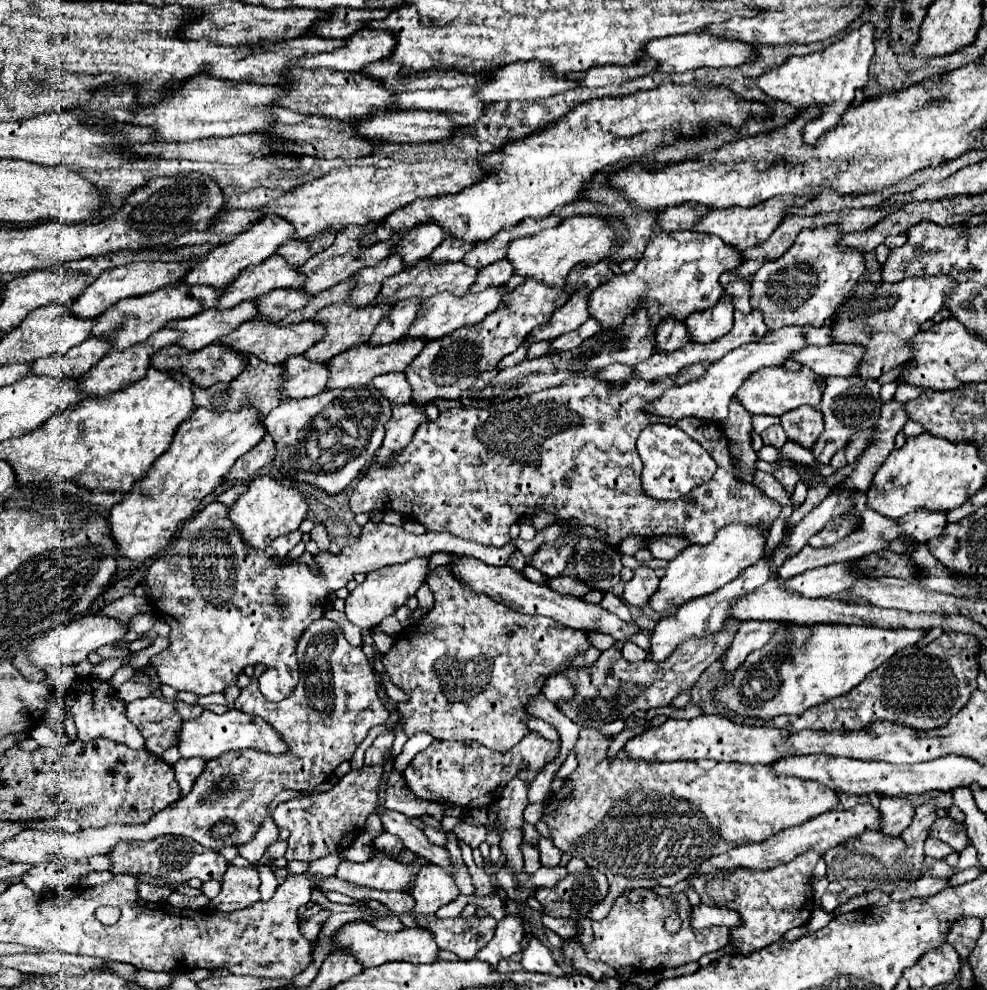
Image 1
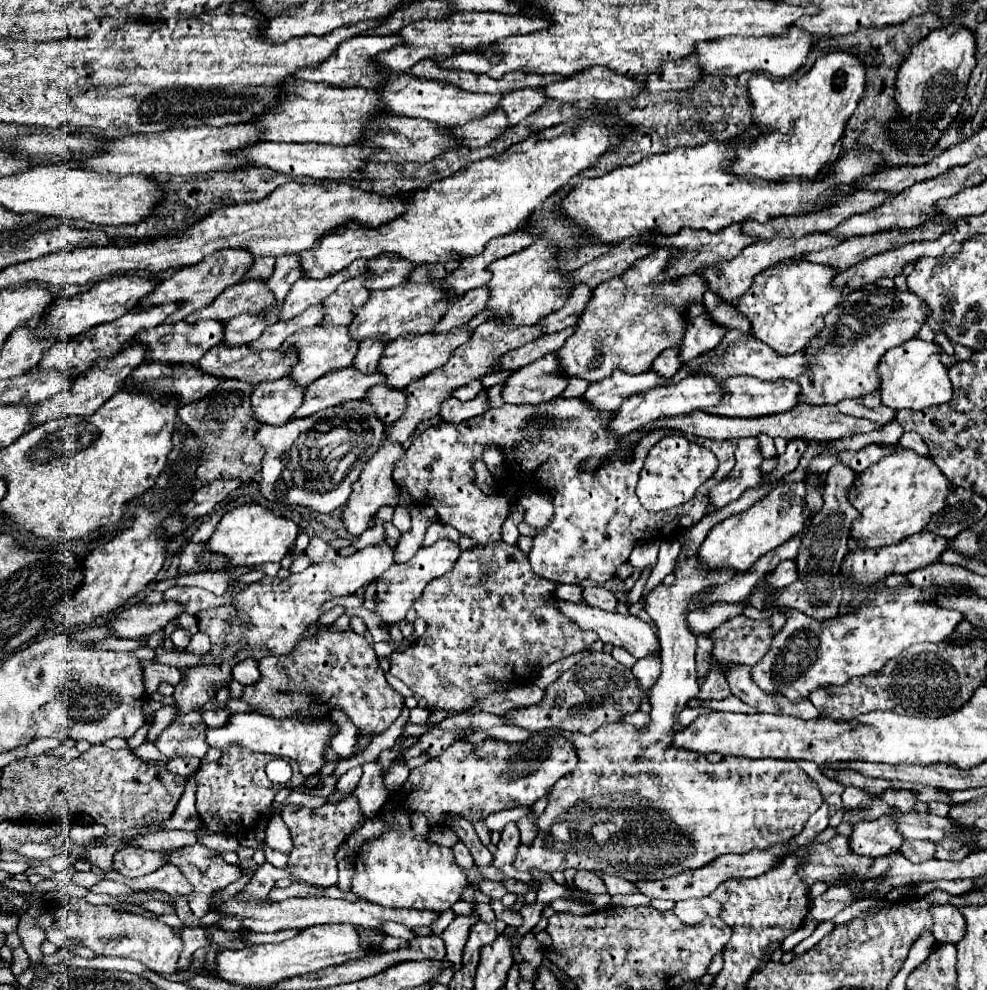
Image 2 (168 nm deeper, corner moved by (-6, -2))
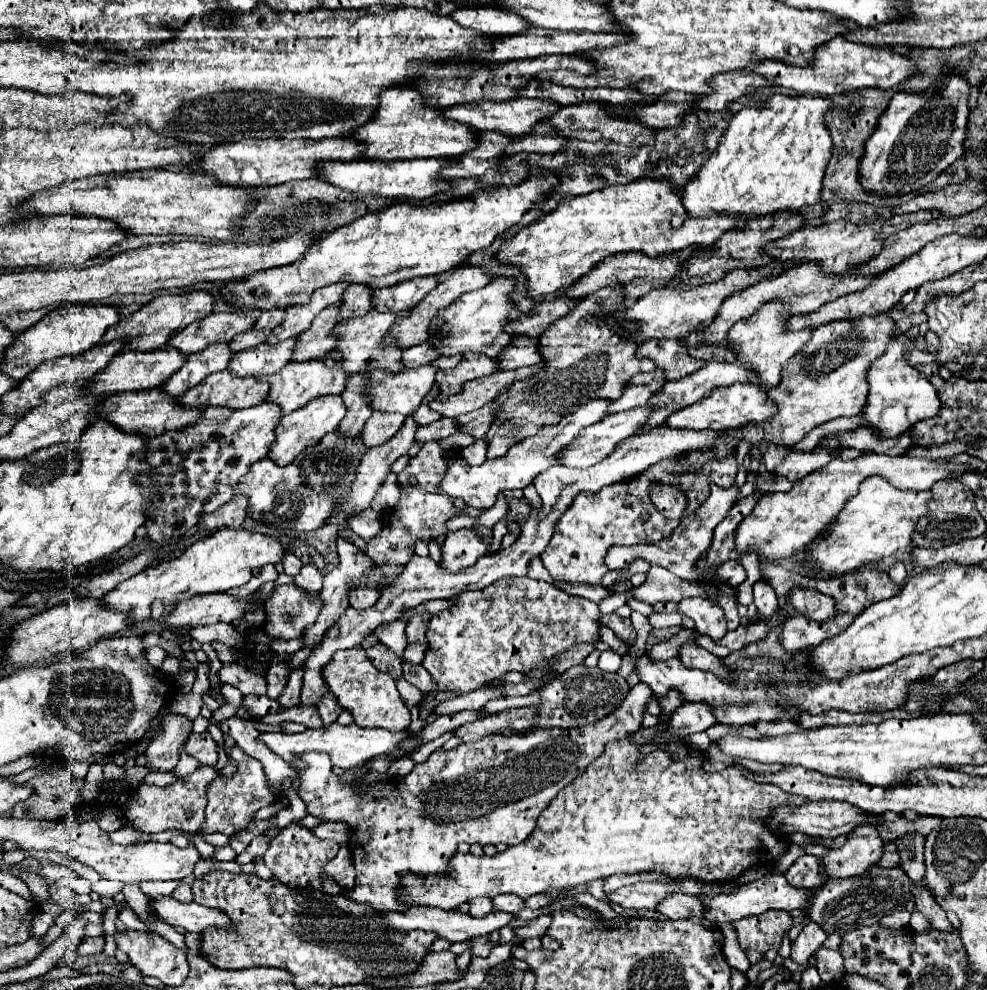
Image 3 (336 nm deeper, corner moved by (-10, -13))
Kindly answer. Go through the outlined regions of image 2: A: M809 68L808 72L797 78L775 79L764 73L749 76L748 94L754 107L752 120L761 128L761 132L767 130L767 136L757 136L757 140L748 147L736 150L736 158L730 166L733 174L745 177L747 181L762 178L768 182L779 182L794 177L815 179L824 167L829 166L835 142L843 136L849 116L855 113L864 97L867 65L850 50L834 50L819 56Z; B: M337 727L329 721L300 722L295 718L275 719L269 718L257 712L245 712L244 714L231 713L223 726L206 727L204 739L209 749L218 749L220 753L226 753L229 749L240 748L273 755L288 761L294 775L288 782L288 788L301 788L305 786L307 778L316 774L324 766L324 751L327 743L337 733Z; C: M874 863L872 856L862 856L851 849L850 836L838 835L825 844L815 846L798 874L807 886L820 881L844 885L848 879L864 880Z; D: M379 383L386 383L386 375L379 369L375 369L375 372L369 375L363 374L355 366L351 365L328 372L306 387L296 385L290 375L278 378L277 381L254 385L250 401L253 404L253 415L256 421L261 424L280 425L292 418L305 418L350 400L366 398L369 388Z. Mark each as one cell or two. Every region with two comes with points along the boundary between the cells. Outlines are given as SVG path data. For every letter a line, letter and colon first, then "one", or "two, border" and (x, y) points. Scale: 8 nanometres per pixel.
A: one
B: two, border (287, 760), (289, 758), (293, 759), (299, 765), (300, 771), (308, 776)
C: one
D: two, border (306, 387), (302, 402), (292, 417)

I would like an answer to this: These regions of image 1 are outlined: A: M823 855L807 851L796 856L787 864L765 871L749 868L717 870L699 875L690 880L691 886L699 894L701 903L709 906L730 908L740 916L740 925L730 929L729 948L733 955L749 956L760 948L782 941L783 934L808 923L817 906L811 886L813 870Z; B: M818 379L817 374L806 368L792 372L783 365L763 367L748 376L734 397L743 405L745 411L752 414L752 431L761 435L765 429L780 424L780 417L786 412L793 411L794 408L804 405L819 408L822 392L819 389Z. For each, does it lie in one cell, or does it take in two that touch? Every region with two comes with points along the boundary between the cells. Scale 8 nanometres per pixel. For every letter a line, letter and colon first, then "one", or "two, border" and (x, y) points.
A: one
B: two, border (752, 415), (768, 414), (779, 417)

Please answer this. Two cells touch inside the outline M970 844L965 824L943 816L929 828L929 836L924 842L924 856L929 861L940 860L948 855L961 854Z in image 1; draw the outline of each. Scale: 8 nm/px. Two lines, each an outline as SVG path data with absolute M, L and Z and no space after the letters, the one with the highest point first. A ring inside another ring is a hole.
M949 816L937 818L929 828L929 836L945 842L956 855L961 854L971 844L965 824L956 822Z
M928 836L927 839L925 839L924 856L927 860L940 860L952 854L953 850L945 844L945 842L937 840L937 838L933 838L932 836Z

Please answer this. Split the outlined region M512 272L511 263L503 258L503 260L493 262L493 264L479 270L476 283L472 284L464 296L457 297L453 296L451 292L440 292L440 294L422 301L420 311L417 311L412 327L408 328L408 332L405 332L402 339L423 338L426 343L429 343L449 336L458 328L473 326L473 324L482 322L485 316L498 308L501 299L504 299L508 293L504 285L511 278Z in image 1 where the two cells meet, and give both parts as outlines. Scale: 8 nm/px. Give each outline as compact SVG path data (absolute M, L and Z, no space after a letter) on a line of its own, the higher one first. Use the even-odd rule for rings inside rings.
M506 258L493 262L493 264L479 270L476 283L472 284L468 293L477 293L489 287L503 286L511 278L512 272L513 267Z
M506 286L489 287L477 293L467 293L464 296L453 296L451 292L440 292L431 298L422 301L420 311L416 313L416 319L412 327L408 328L402 339L423 338L426 343L439 340L444 336L449 336L454 330L473 326L482 322L485 316L498 308L501 299L508 293Z

